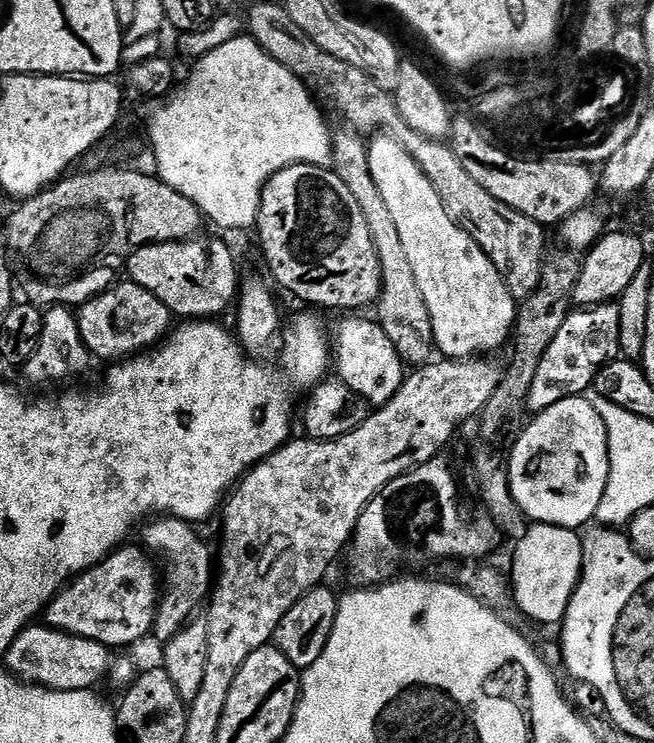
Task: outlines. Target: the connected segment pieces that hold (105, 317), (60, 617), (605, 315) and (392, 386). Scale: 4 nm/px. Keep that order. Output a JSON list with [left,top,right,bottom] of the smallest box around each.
[[76,278,173,362],[47,546,158,650],[527,303,620,414],[334,315,406,407]]

